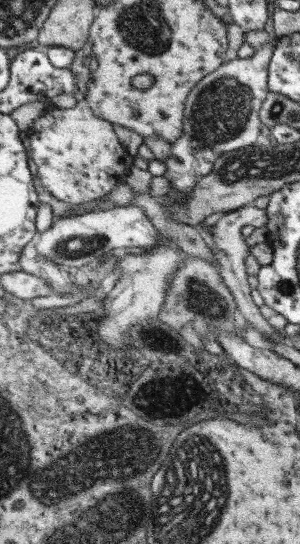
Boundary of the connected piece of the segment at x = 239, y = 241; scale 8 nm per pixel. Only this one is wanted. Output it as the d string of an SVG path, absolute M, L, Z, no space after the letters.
M253 204L244 205L236 210L229 211L228 213L218 214L212 218L211 232L209 232L207 241L211 245L212 252L216 257L219 267L219 273L222 275L224 282L233 294L237 308L240 314L244 316L248 326L254 327L258 332L264 336L275 338L278 334L277 330L272 327L258 309L258 305L252 301L250 296L251 286L248 285L248 274L245 267L245 258L250 254L249 246L244 242L245 237L242 236L241 230L244 226L255 226L260 228L267 224L268 212L264 209L253 206Z

